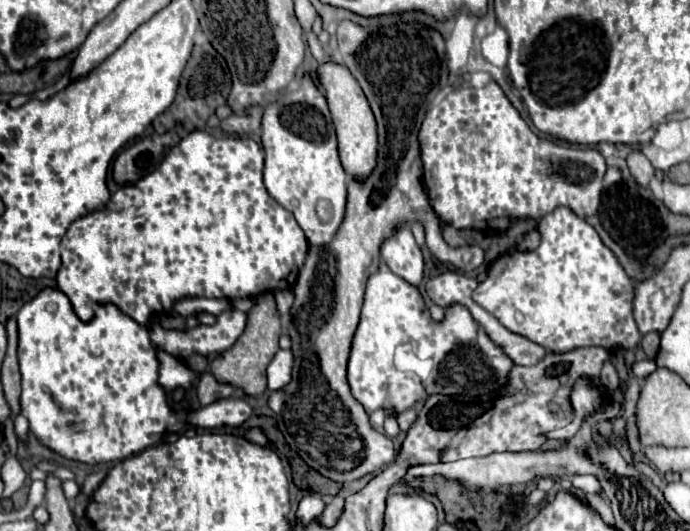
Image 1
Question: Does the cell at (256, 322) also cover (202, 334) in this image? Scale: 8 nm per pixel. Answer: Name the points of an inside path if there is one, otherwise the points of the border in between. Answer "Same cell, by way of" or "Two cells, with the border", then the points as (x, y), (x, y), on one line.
Two cells, with the border (213, 356), (230, 349), (241, 336), (241, 333), (244, 333), (246, 314)

